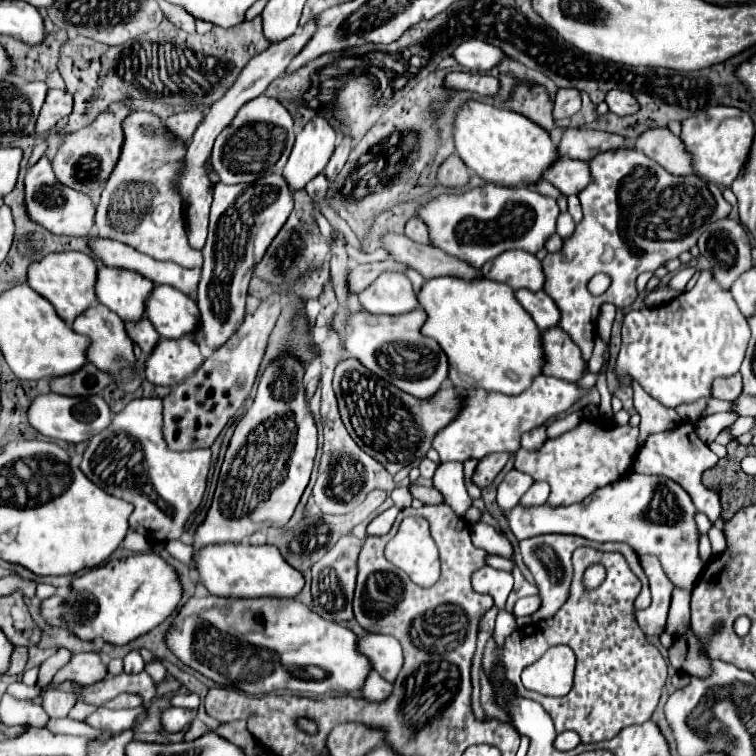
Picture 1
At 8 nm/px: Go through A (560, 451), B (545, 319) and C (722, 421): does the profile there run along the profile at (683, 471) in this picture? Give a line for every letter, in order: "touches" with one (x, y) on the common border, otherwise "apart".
A: touches (634, 459)
B: apart
C: touches (704, 442)

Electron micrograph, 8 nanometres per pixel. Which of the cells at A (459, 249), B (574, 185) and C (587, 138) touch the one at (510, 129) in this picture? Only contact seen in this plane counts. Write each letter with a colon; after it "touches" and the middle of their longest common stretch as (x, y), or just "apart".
A: touches (506, 185)
B: touches (548, 166)
C: touches (555, 150)

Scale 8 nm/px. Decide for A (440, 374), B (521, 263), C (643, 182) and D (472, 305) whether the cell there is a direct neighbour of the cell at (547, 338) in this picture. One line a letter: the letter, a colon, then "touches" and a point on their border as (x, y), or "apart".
A: apart
B: apart
C: touches (574, 344)
D: touches (542, 352)

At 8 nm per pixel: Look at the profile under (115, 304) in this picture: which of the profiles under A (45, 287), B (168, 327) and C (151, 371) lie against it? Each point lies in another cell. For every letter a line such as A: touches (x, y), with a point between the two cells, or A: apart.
A: touches (94, 284)
B: touches (146, 299)
C: apart

